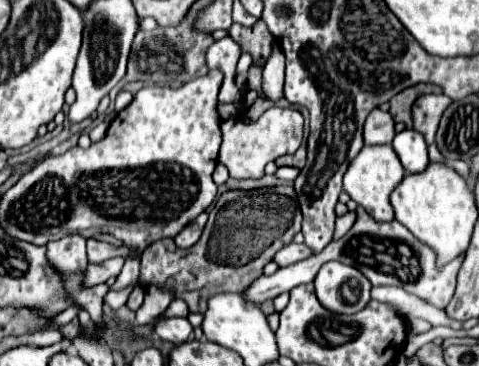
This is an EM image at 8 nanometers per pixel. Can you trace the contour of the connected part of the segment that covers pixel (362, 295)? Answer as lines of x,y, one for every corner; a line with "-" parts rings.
328,261
318,271
316,297
332,313
356,313
370,301
370,281
350,265

